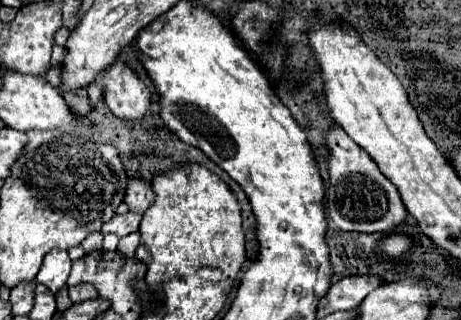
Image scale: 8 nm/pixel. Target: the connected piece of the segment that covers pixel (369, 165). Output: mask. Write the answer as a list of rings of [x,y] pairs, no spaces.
[[[334,123],[328,133],[330,147],[330,187],[326,191],[326,211],[328,217],[342,231],[360,233],[388,233],[404,223],[406,207],[400,199],[398,189],[380,173],[378,165],[362,151],[346,131]]]

